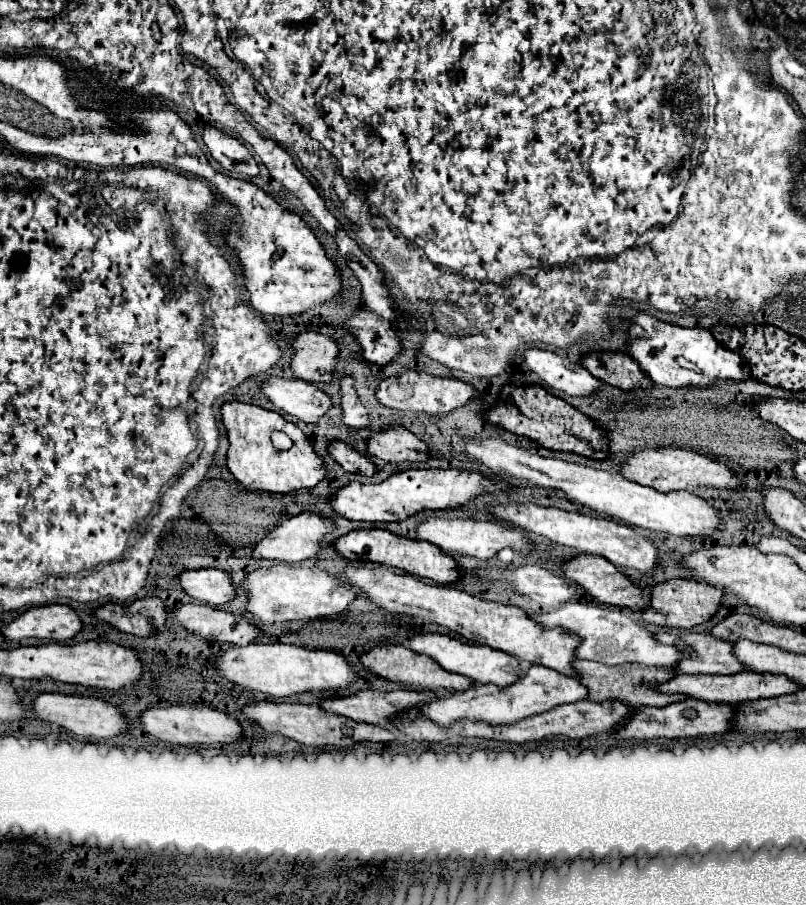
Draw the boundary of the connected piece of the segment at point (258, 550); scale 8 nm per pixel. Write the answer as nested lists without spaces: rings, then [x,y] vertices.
[[[301,512],[279,524],[259,544],[255,544],[251,556],[255,560],[267,558],[287,564],[307,560],[319,552],[319,540],[331,530],[331,520],[321,518],[315,512]]]

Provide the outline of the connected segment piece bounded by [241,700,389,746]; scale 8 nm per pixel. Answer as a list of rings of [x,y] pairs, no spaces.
[[[255,702],[245,704],[241,712],[261,730],[271,734],[287,736],[295,742],[309,744],[309,746],[353,746],[359,742],[385,742],[389,740],[389,734],[383,728],[377,728],[373,724],[361,724],[345,716],[337,716],[331,712],[321,710],[317,704],[277,704],[277,702]]]

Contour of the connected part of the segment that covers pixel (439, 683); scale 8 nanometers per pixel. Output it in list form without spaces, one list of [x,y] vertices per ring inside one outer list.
[[[375,646],[369,652],[361,654],[359,660],[361,660],[361,666],[365,670],[373,672],[375,676],[385,678],[385,680],[393,680],[393,682],[409,682],[407,686],[413,686],[413,688],[445,688],[445,690],[467,690],[467,688],[471,688],[469,678],[449,674],[441,666],[437,666],[437,662],[433,662],[429,656],[413,654],[405,646]]]

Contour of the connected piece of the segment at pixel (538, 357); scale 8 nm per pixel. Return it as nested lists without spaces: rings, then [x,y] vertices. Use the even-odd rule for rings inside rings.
[[[527,348],[523,352],[523,360],[529,370],[535,372],[541,380],[545,380],[551,388],[561,390],[569,396],[587,396],[601,388],[601,380],[591,376],[579,364],[565,360],[555,352]]]

